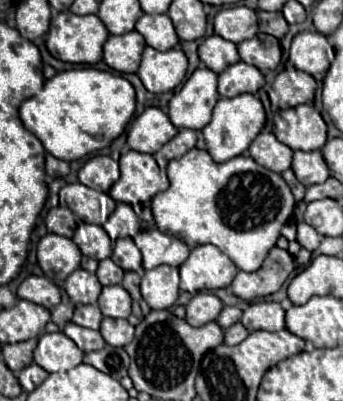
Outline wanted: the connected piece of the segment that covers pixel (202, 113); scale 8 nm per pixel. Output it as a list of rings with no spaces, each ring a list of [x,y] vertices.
[[[198,67],[188,81],[174,93],[168,103],[170,121],[182,129],[204,129],[210,123],[212,109],[218,101],[218,75],[206,67]]]

